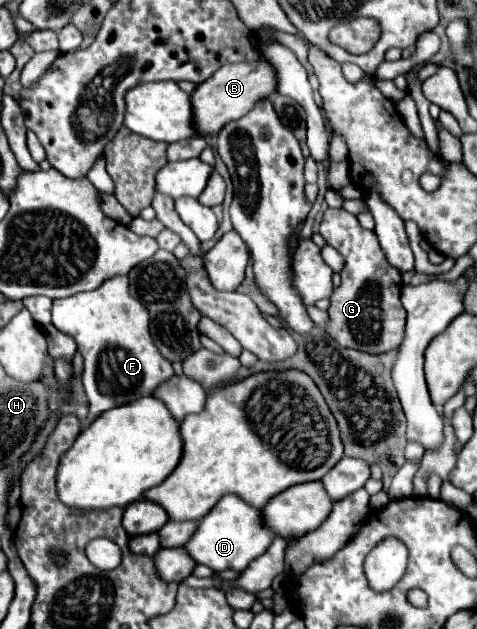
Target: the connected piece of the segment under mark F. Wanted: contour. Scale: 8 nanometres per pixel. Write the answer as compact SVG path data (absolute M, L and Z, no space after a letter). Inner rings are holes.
M126 276L108 278L108 280L102 282L100 288L96 288L92 292L78 292L74 296L54 300L52 314L56 314L56 320L52 320L52 324L60 332L66 332L66 334L74 336L74 340L78 344L78 350L84 356L82 380L84 380L86 396L90 400L88 422L92 422L100 412L106 412L110 408L128 404L128 402L138 400L142 396L150 396L158 384L162 384L164 380L170 380L174 376L172 364L164 356L160 356L158 348L152 342L148 310L142 302L138 302L134 296L130 296Z

